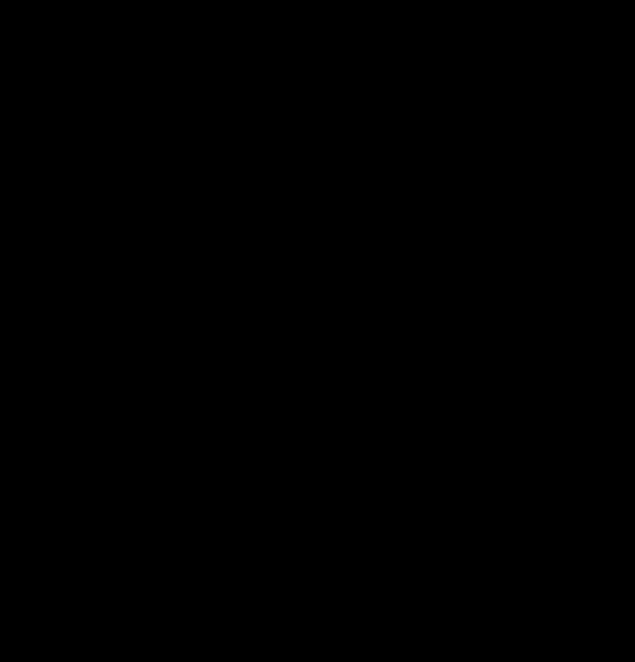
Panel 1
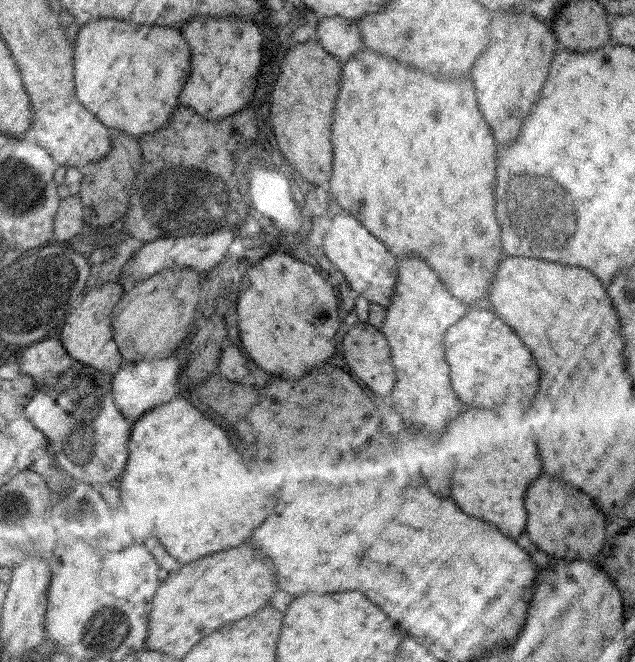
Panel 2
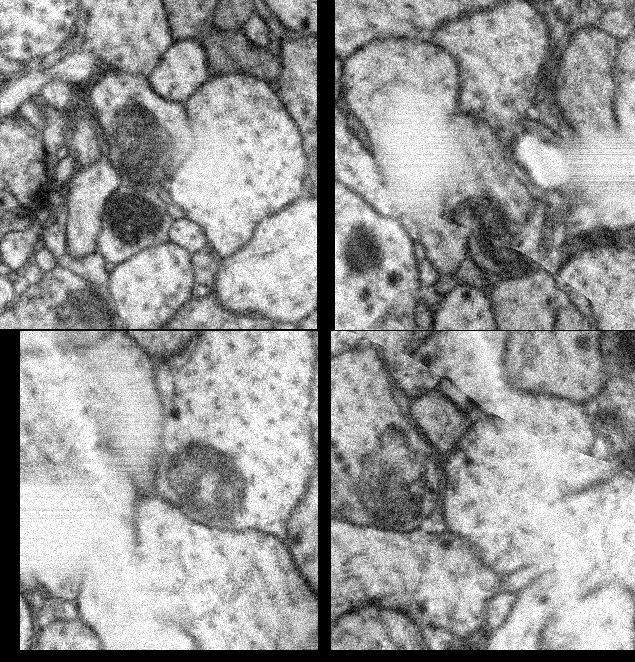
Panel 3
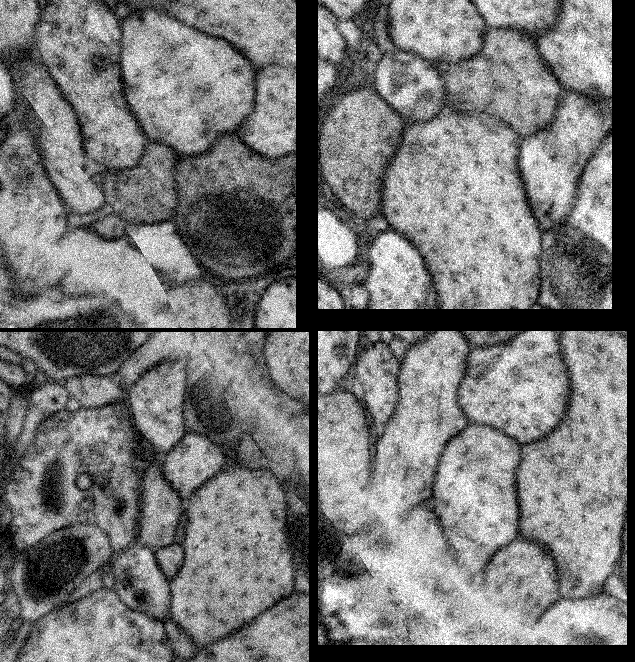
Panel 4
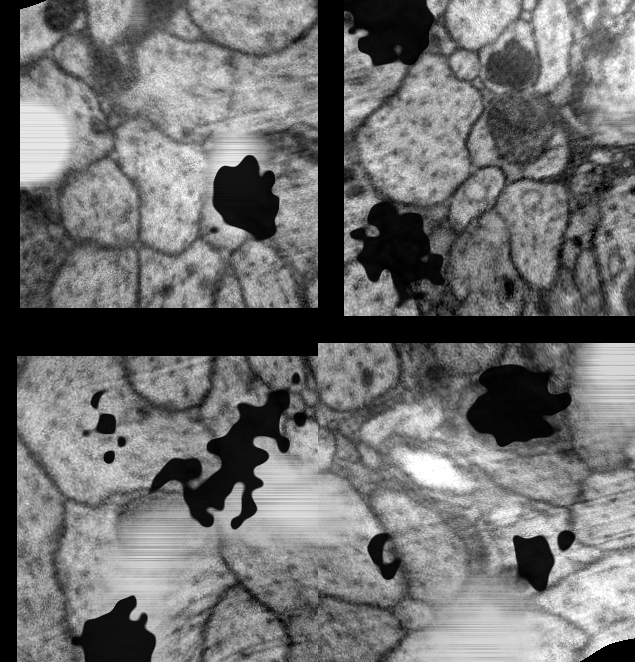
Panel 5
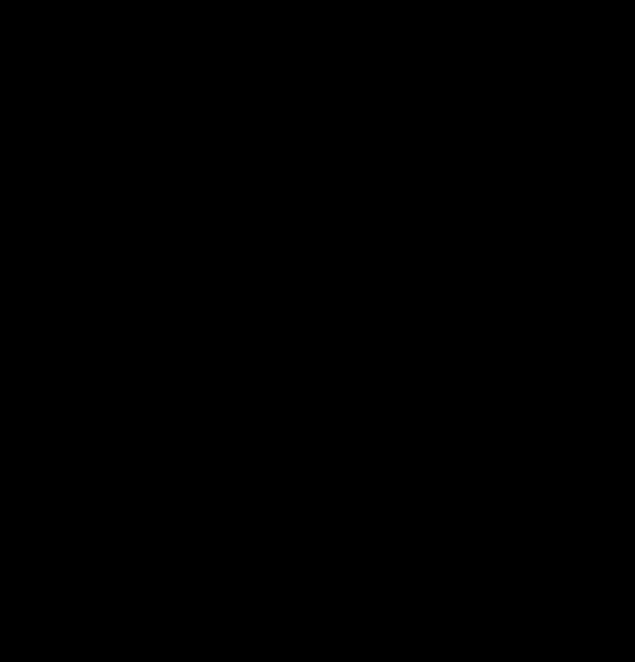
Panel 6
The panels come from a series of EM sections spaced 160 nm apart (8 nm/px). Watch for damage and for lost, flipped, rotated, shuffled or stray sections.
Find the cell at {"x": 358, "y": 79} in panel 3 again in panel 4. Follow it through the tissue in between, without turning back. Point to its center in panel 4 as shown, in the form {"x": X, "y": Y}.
{"x": 187, "y": 89}

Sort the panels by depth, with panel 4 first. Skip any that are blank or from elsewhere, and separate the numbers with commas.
4, 2, 5, 3

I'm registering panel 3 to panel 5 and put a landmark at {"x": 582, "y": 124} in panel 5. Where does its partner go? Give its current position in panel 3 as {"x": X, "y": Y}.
{"x": 69, "y": 126}

